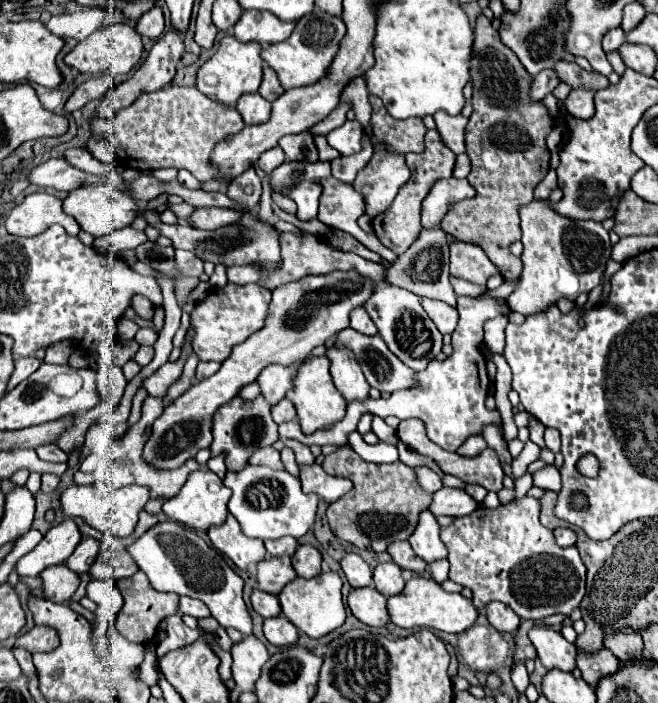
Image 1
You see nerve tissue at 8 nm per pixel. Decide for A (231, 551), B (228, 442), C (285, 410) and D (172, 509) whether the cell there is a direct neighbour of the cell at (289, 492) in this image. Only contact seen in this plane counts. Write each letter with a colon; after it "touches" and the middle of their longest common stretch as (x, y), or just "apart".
A: touches (241, 529)
B: touches (239, 470)
C: apart
D: touches (230, 494)

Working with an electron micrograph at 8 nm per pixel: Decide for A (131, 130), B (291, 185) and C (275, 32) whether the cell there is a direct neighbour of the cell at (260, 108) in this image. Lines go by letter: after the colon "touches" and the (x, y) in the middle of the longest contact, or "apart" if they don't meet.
A: touches (240, 114)
B: apart
C: apart

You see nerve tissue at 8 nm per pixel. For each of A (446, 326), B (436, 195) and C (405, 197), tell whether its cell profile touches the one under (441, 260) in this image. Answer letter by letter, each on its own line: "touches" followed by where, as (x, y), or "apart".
A: touches (439, 299)
B: touches (431, 228)
C: touches (412, 245)

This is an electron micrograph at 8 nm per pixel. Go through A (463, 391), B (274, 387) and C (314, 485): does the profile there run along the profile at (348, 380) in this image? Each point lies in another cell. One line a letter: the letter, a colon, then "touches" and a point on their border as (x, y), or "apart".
A: touches (359, 401)
B: apart
C: apart

